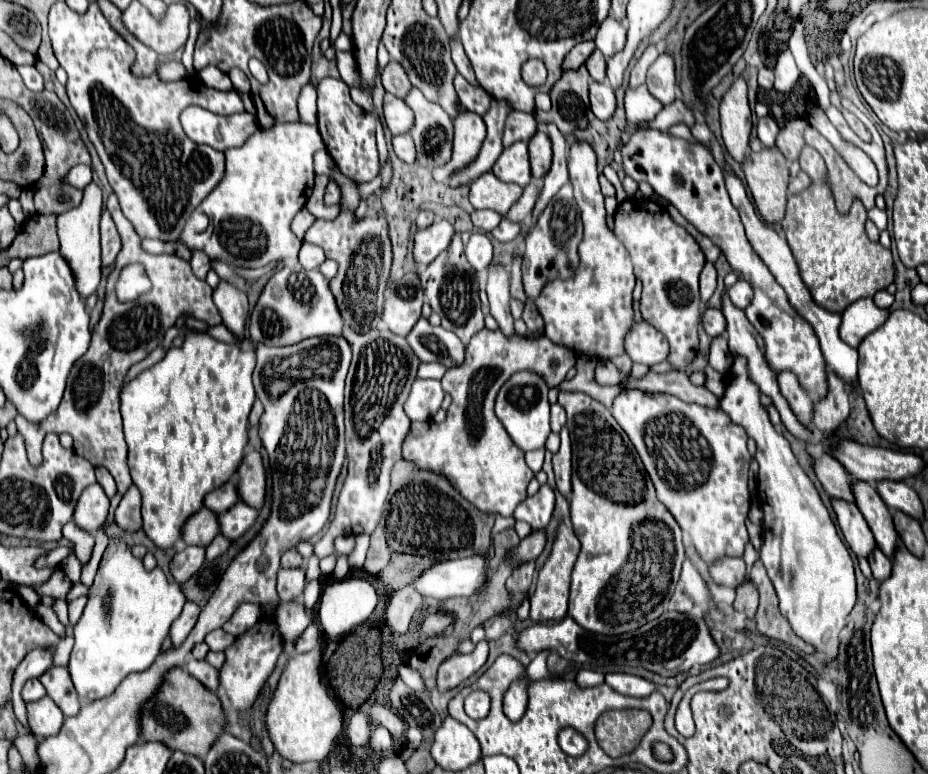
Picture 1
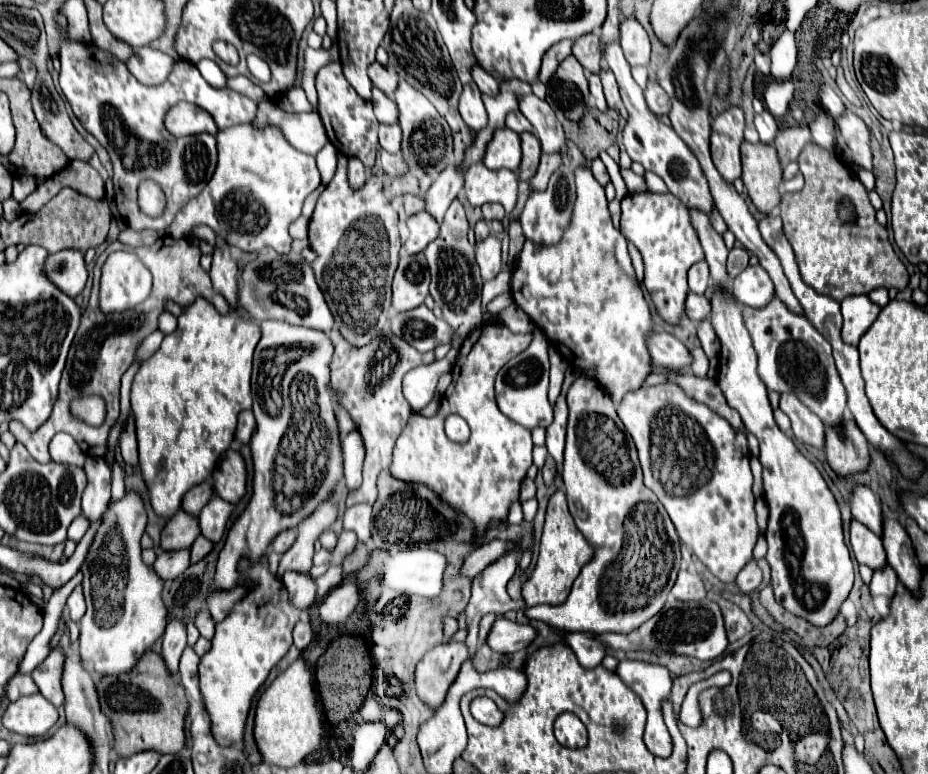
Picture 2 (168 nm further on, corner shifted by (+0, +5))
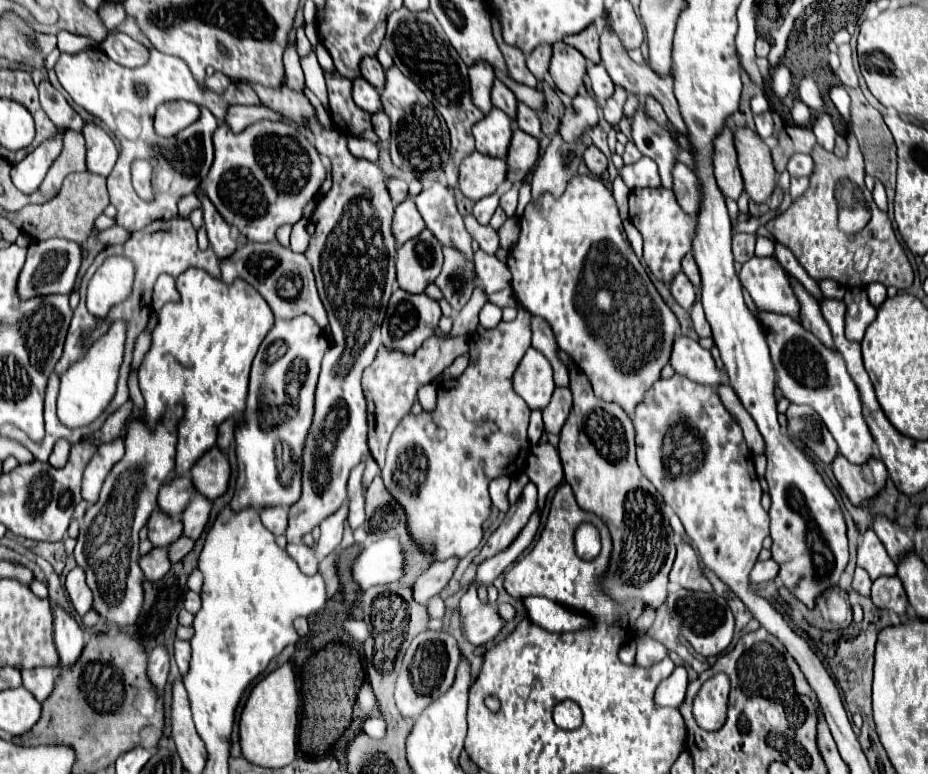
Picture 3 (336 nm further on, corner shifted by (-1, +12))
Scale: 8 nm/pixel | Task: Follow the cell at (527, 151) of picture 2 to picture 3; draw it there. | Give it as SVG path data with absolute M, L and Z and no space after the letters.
M515 128L507 156L507 164L509 164L507 180L511 180L513 184L523 182L525 176L535 166L537 158L539 158L539 140Z

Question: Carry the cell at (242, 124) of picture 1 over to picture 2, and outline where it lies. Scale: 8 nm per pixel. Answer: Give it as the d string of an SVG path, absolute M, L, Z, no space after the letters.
M192 103L174 105L164 117L164 127L176 137L196 135L196 133L204 133L204 131L210 135L216 135L216 131L218 131L214 119L204 109L200 109Z

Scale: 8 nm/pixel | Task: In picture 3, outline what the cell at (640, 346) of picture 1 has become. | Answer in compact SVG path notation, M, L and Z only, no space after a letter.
M687 336L675 338L669 364L677 374L687 376L693 382L711 384L711 386L721 384L721 372L717 370L711 352L701 348L699 342Z

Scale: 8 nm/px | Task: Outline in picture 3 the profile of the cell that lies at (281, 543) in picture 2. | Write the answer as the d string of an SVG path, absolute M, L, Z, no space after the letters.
M265 508L259 512L263 526L275 536L285 534L289 522L289 508Z

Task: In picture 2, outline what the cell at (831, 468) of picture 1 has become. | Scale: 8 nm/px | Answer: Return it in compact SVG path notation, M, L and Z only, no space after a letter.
M858 485L852 495L852 515L870 531L882 537L882 507L878 497L864 485Z

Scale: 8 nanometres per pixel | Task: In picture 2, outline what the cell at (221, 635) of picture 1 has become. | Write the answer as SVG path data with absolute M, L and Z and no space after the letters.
M202 609L202 611L196 613L194 625L196 625L196 629L200 631L202 637L212 639L212 635L214 635L214 621L212 621L212 617L210 617L210 613L206 609Z

